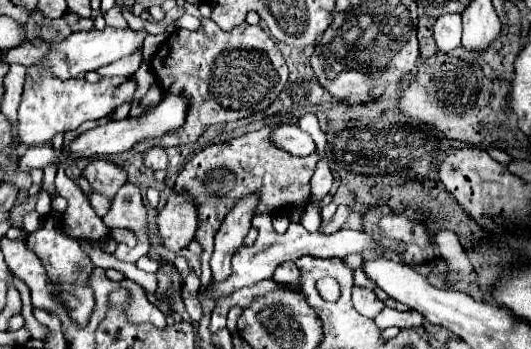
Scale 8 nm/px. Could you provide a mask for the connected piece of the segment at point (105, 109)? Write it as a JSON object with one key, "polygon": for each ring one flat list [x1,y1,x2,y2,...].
{"polygon":[[44,70,44,74,40,76,40,82,32,82,32,78,26,78,22,102,18,106,20,144,24,146,50,144,56,134,66,134,70,130,76,130,80,124,88,120,106,118,122,104,132,104,136,88,138,82,134,74,100,78,96,84,90,84,86,80,76,80,76,78,70,80,52,78,48,70]]}

